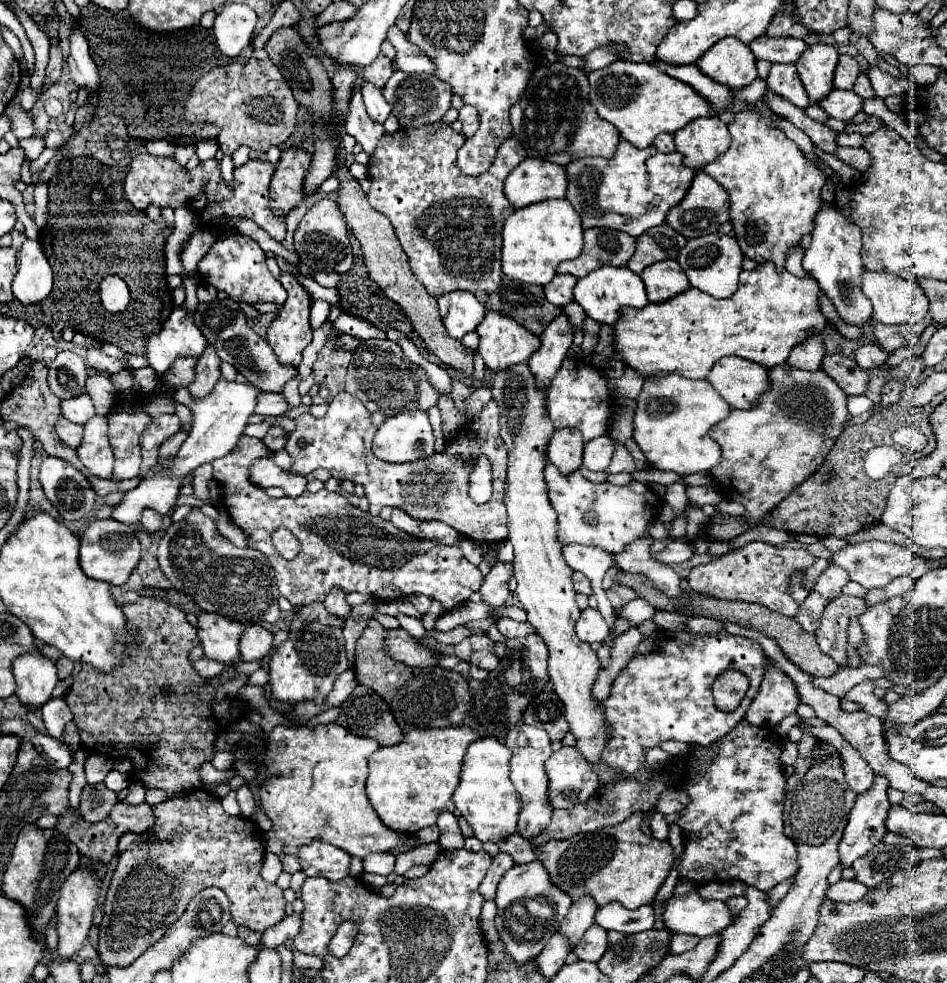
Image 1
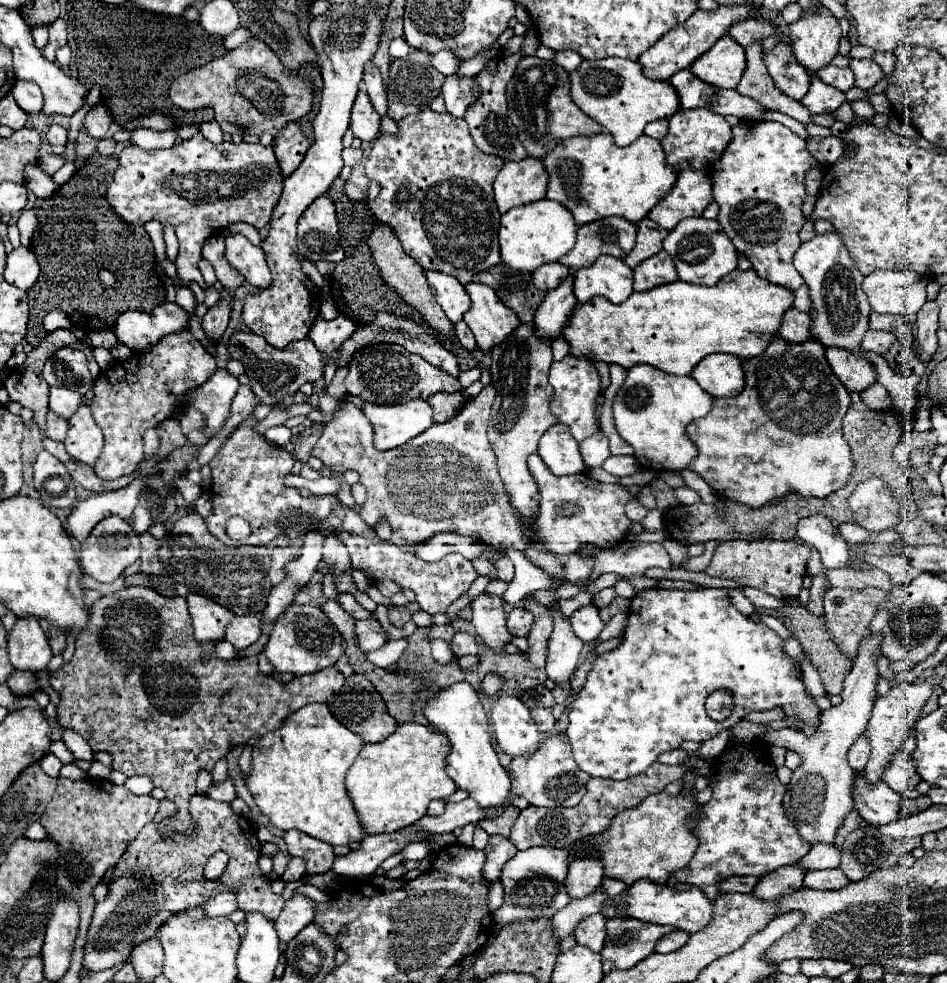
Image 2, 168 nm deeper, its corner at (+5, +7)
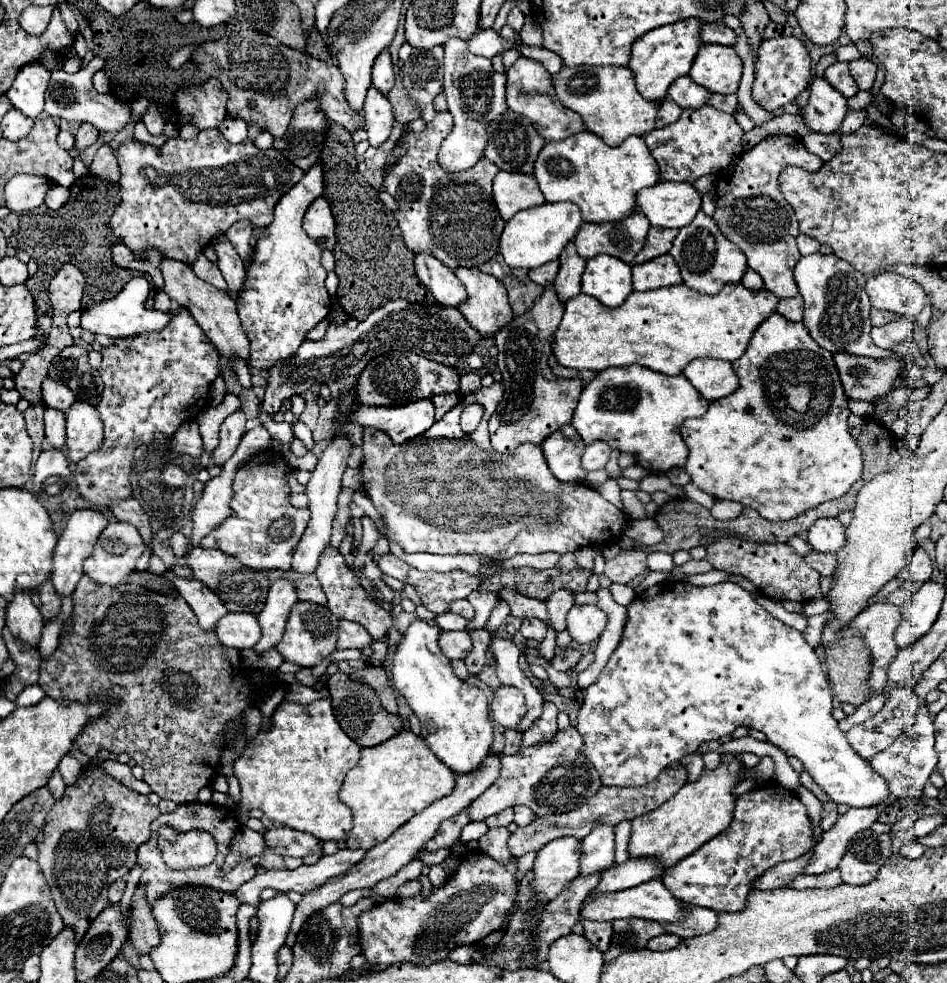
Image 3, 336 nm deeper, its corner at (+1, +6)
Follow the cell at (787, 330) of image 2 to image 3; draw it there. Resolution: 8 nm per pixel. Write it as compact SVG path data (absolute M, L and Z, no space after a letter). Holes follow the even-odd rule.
M801 296L779 300L777 312L779 312L783 318L787 318L789 322L801 322L801 320L803 320L803 300L801 300Z

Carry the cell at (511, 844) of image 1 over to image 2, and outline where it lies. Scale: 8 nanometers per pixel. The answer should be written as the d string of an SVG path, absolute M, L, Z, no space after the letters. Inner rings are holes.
M509 805L509 807L505 807L505 809L503 809L503 813L501 813L499 817L491 817L491 819L483 819L483 821L479 821L477 825L479 825L479 827L481 827L483 831L487 831L489 835L507 835L507 837L509 837L511 825L515 823L517 815L519 815L517 807Z

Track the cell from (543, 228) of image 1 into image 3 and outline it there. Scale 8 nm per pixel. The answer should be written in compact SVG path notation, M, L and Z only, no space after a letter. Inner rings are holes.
M545 202L541 206L521 210L505 224L499 242L499 252L511 268L539 268L559 258L559 254L563 252L567 242L577 234L581 224L581 212L573 202Z

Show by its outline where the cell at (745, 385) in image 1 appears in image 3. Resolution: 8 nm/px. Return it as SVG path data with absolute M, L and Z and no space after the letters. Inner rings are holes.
M715 358L693 360L683 370L683 374L691 380L697 392L711 402L729 396L739 386L739 380L737 380L737 374L733 372L731 362L725 362L725 360L715 360Z

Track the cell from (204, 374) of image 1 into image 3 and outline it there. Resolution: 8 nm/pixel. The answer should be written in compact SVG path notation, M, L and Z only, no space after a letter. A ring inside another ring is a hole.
M217 236L213 240L213 248L217 250L219 270L229 286L227 294L239 294L243 288L243 282L245 282L245 266L241 262L241 258L237 256L231 242L225 240L225 236Z

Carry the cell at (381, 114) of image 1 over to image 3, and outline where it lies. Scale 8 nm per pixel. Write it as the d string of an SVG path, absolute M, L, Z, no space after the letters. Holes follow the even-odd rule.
M383 50L375 64L373 64L373 86L381 92L381 94L389 94L389 90L393 88L393 64L391 64L391 56L389 50Z

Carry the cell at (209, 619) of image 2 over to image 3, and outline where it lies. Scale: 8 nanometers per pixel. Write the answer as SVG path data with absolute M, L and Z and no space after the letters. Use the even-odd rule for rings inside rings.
M175 578L175 586L179 594L187 600L187 604L193 608L195 616L199 618L199 626L203 630L213 630L217 620L229 612L225 604L207 586L203 586L197 580Z

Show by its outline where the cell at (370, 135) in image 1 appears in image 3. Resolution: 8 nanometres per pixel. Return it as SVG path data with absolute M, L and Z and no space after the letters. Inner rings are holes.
M373 86L367 90L363 116L365 116L365 130L369 134L369 144L375 148L381 146L389 138L395 118L389 100L381 96L381 92L377 92L377 88Z

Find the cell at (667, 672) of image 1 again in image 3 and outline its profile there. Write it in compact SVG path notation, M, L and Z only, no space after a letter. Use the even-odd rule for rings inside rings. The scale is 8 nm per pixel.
M661 582L637 594L627 608L621 644L597 682L583 690L577 732L583 738L585 756L607 786L643 786L681 756L695 754L701 742L719 740L737 726L749 726L763 732L787 756L799 758L833 802L853 808L889 806L893 802L889 786L849 746L831 710L833 694L817 652L801 632L767 614L747 590L733 582L705 588Z

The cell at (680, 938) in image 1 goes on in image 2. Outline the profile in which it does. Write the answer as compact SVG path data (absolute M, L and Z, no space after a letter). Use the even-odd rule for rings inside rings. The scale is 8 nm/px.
M673 931L673 933L669 933L669 935L665 935L665 937L661 937L661 939L657 941L655 951L657 951L657 953L677 951L679 947L683 947L683 945L687 943L687 939L689 939L689 933L685 933L685 931Z

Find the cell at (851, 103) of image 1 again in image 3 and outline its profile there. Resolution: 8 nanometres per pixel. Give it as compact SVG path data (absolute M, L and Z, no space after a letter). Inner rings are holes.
M815 78L809 86L809 104L803 112L803 120L813 132L831 134L847 114L847 98L841 96L825 78Z

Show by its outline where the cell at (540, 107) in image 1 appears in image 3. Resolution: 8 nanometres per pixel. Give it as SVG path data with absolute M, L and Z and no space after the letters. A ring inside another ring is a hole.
M519 58L509 70L507 70L507 106L529 118L533 122L533 126L537 128L537 132L541 132L541 136L547 142L559 142L565 140L567 136L579 134L585 130L585 122L581 120L581 116L569 108L565 108L557 96L555 96L555 88L551 84L551 74L545 72L543 64L539 64L537 60L529 60L529 58Z

